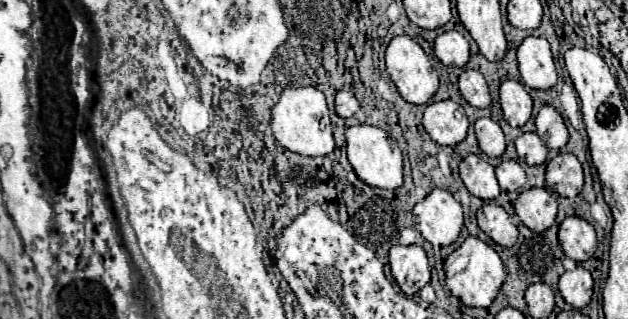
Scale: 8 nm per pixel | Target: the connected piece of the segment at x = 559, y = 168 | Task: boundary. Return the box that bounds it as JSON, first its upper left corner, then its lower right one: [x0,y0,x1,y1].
[546,152,584,198]

